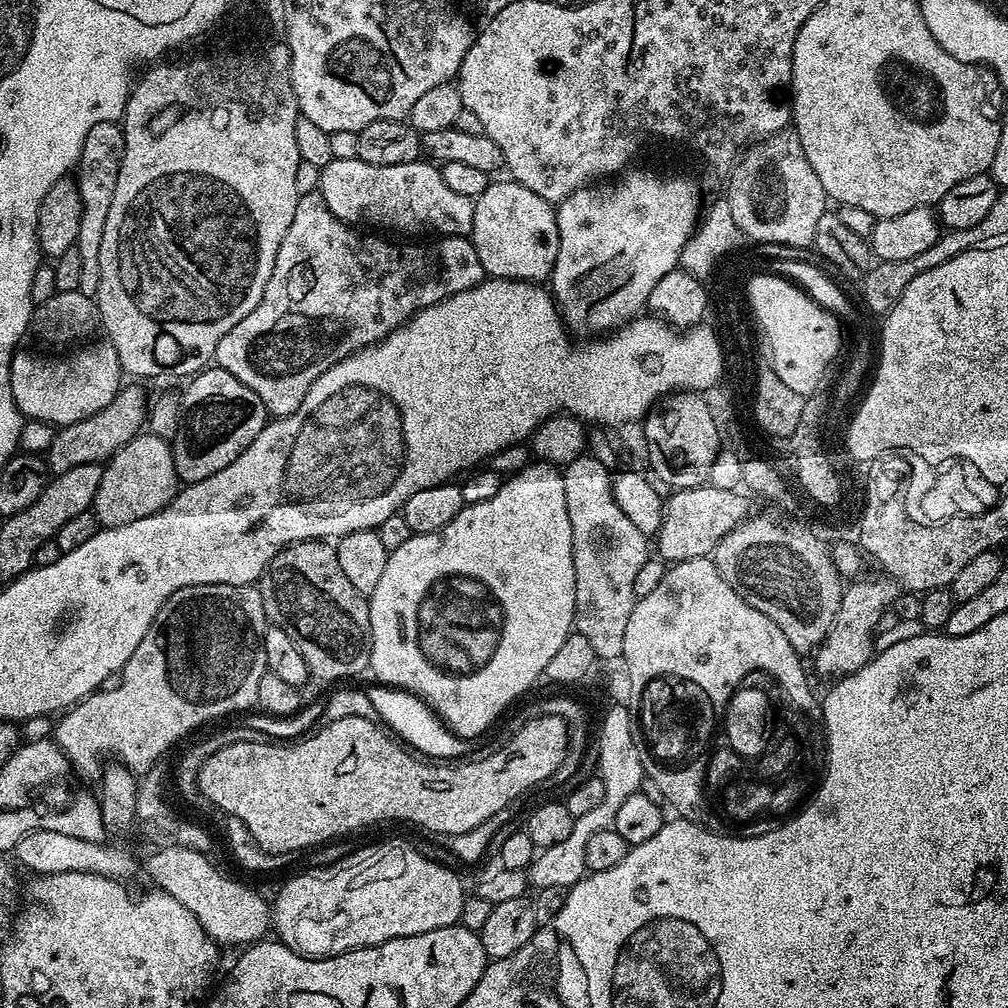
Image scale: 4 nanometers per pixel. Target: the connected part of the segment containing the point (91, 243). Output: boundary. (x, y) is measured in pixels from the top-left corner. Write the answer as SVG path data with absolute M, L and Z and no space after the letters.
M117 121L98 122L93 126L90 134L86 134L82 154L74 169L76 189L82 202L82 221L80 233L76 239L76 249L82 254L82 282L80 291L90 297L95 297L100 281L100 267L98 266L98 254L102 246L102 234L104 233L103 220L106 214L110 214L110 202L114 202L114 186L118 186L118 170L122 166L122 154L124 153L124 129Z

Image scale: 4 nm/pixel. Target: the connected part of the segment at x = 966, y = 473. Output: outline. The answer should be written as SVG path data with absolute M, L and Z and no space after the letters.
M938 454L933 459L915 459L915 476L909 478L903 493L908 516L921 522L943 522L959 516L977 516L999 502L1005 485L985 475L978 466L962 458Z

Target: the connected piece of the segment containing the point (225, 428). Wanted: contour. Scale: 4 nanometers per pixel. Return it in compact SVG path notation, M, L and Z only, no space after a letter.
M209 366L203 372L197 372L187 384L188 389L179 401L180 428L171 441L176 479L185 485L202 482L218 474L218 470L226 470L226 466L258 438L270 419L262 398L258 398L250 386L238 382L238 378L225 368Z

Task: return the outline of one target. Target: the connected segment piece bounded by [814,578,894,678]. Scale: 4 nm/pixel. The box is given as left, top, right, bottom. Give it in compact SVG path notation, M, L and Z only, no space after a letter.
M856 578L852 584L843 589L840 598L840 609L836 615L836 621L832 623L832 629L826 634L819 648L815 649L816 672L820 676L832 676L839 678L849 676L857 672L862 666L866 666L874 655L872 648L872 631L880 624L880 619L892 607L894 591L888 580L864 580Z

